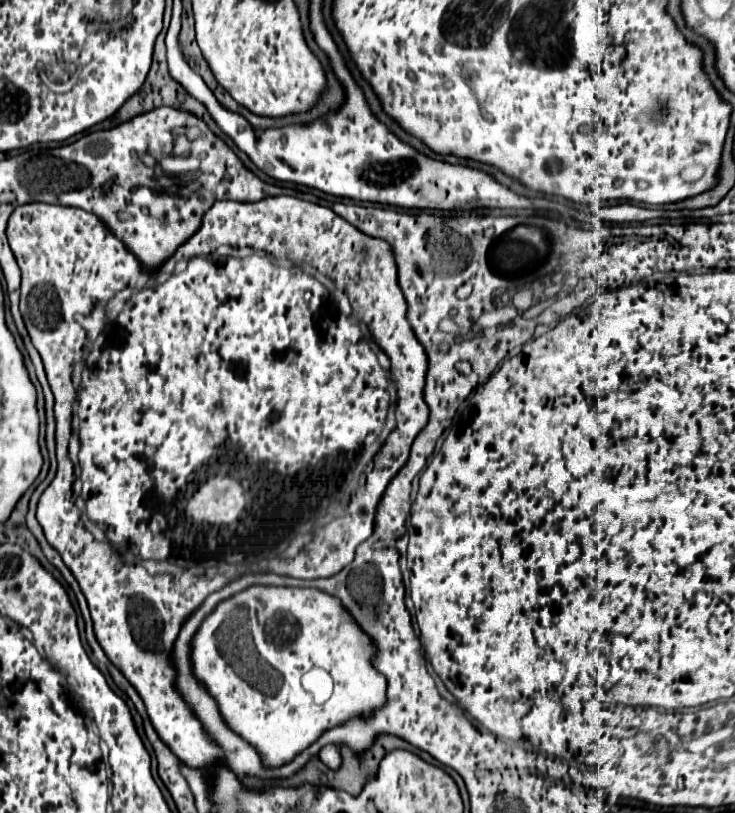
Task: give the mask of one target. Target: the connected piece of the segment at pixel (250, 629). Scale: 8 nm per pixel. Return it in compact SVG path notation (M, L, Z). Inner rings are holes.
M252 586L230 600L224 600L200 626L192 640L192 662L196 676L206 684L210 694L218 698L220 712L228 726L236 730L260 752L268 766L282 766L294 754L308 748L324 730L346 722L354 714L368 714L372 708L384 704L386 682L384 676L370 666L370 638L356 626L340 602L320 590ZM244 642L254 644L252 660L244 660ZM314 668L324 668L334 680L332 696L316 704L314 696L304 690L302 676Z

